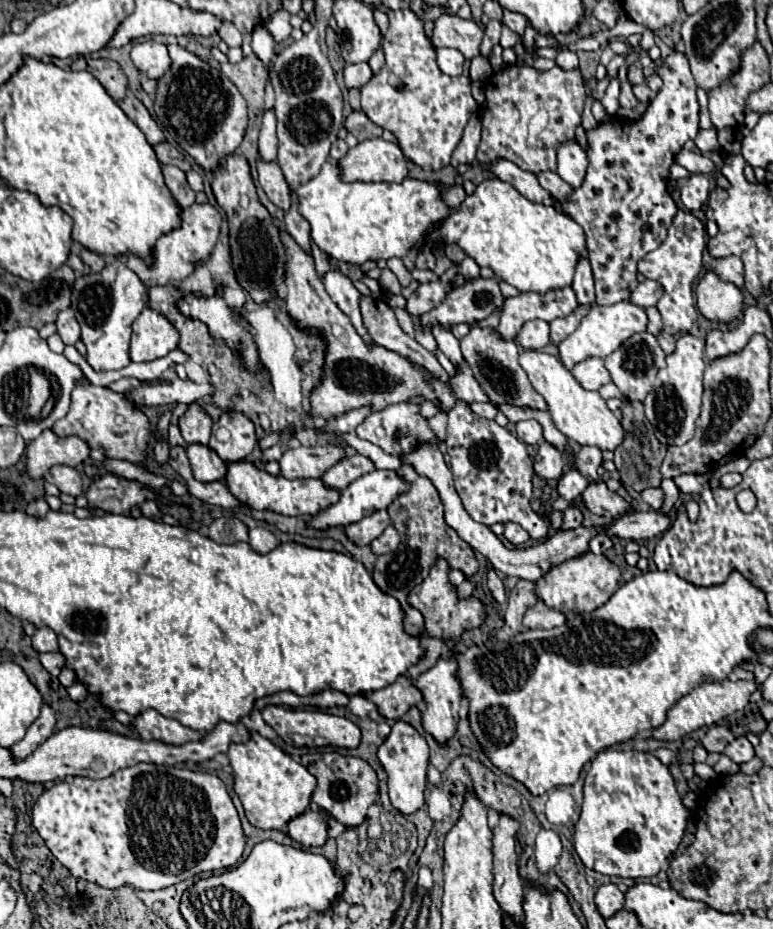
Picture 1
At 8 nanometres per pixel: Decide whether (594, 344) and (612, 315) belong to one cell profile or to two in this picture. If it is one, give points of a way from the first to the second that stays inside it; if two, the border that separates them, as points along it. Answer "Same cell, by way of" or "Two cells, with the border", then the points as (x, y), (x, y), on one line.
Same cell, by way of (600, 339)

